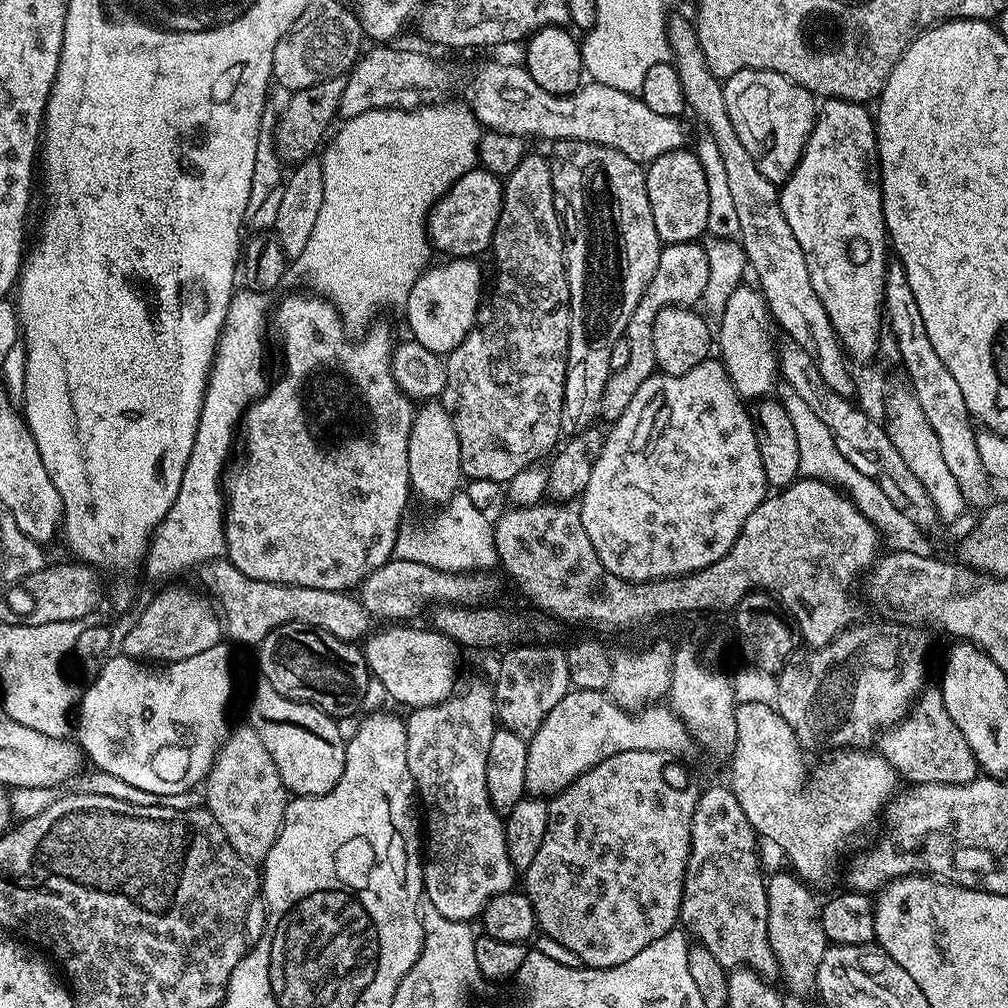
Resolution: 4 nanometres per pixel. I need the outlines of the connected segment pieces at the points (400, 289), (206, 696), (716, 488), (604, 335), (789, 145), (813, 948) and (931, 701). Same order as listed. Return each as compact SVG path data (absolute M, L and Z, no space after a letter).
M436 102L431 106L421 106L411 110L401 110L398 108L372 108L366 114L358 114L354 118L344 120L341 128L337 130L336 137L332 141L327 141L324 154L319 157L322 172L322 208L315 219L314 230L310 233L310 240L300 257L294 262L294 268L300 276L308 279L308 284L313 293L324 297L335 304L345 325L364 324L379 308L384 308L387 304L403 305L408 299L410 290L414 282L429 267L428 252L430 253L430 241L428 238L428 214L433 206L448 193L462 178L462 174L471 172L477 167L480 158L480 137L482 135L482 125L477 120L467 103L444 104L448 102Z
M224 646L163 666L149 666L130 656L112 654L103 661L102 667L104 669L97 674L96 681L83 689L78 701L74 736L76 732L75 739L83 755L87 759L89 756L99 771L152 794L182 794L195 789L207 777L216 760L216 728L232 696L232 668L228 665L228 652Z
M709 358L704 360L694 370L690 370L681 376L665 376L654 374L638 386L638 394L634 394L630 406L607 429L604 436L604 445L601 453L590 470L589 482L586 483L583 495L579 497L580 517L586 538L594 542L594 550L598 550L598 558L602 558L602 566L610 570L623 580L643 582L645 580L666 580L670 576L682 576L695 574L711 569L711 564L716 564L724 555L727 557L732 552L734 542L740 536L744 528L746 518L758 510L758 506L769 495L770 485L766 478L766 471L763 469L762 454L759 452L759 442L756 439L756 430L749 413L744 408L739 396L736 394L736 387L730 382L728 371L724 369L719 359Z
M558 140L551 148L552 185L564 229L572 311L560 419L561 433L569 438L582 434L600 416L602 390L614 371L612 351L627 333L630 314L658 270L662 242L650 214L645 169L637 161L585 140Z
M747 68L723 81L726 110L742 146L750 150L750 158L778 186L783 185L788 175L798 166L806 142L812 136L812 128L818 115L818 100L802 85L794 83L777 72Z
M776 872L767 877L768 886L768 941L776 955L775 967L784 975L784 984L796 996L816 992L816 975L822 962L822 954L830 947L820 910L821 901L811 887L799 876L788 872Z
M939 687L930 688L920 692L903 720L879 737L879 751L897 773L912 784L965 784L978 775L970 742L966 742L962 730L954 726L954 718L950 718L944 705L944 693Z

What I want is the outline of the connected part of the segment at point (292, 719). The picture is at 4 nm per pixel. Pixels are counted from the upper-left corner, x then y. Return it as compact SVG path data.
M260 682L260 685L252 692L252 701L248 704L248 718L246 724L251 727L262 743L266 746L266 751L273 759L274 766L278 772L278 778L282 780L285 788L293 797L298 796L324 796L342 778L342 770L346 762L344 753L345 737L340 737L340 728L335 724L333 717L315 708L313 704L303 704L297 700L286 698L274 690L266 682Z

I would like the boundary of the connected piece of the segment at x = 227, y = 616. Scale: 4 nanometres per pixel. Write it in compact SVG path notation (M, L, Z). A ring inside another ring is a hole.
M226 558L209 559L201 563L199 568L200 580L204 583L205 590L213 596L211 599L222 617L222 628L227 639L229 636L240 644L259 646L266 634L270 634L278 626L291 623L321 628L334 634L339 640L349 642L355 641L355 636L363 637L369 631L370 613L360 605L359 599L353 595L348 596L350 594L345 591L331 592L293 584L262 582L242 574L242 570L235 568Z

